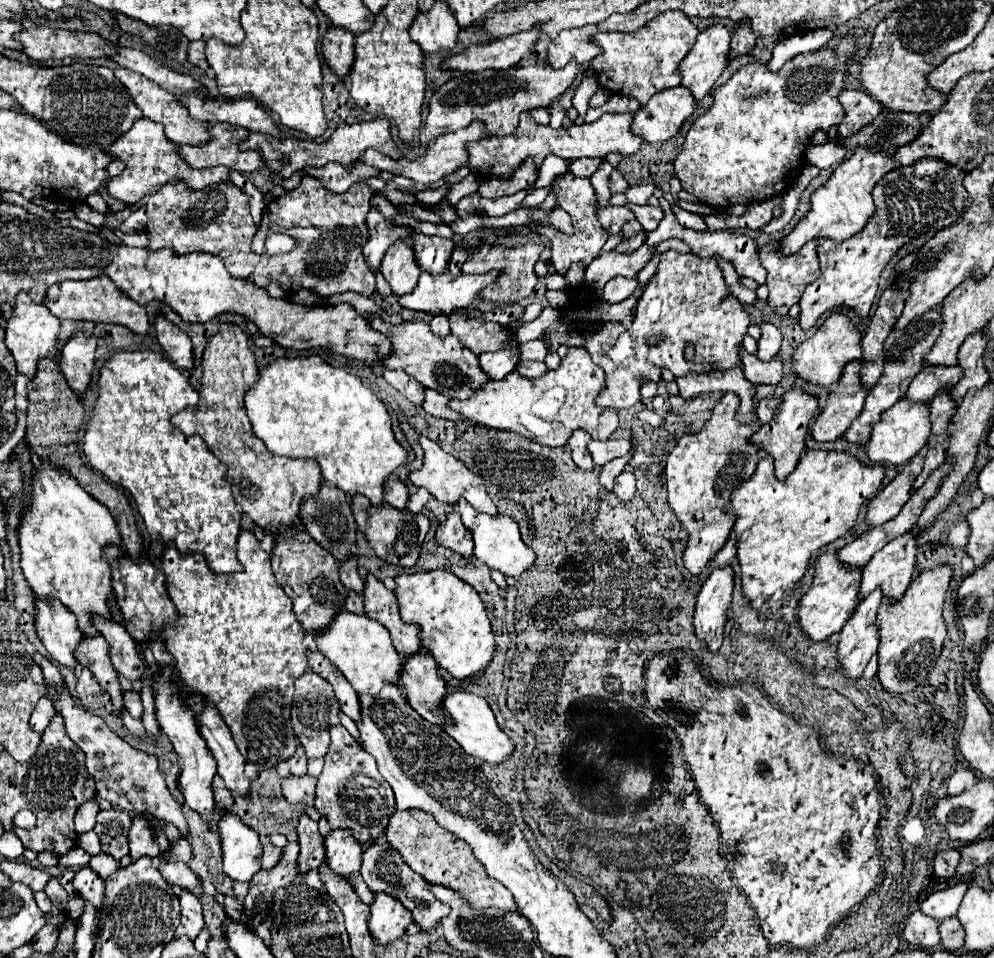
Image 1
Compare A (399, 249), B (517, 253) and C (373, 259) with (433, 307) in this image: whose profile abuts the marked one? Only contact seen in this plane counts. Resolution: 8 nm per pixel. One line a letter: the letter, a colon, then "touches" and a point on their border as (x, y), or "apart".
A: touches (413, 288)
B: touches (482, 273)
C: apart

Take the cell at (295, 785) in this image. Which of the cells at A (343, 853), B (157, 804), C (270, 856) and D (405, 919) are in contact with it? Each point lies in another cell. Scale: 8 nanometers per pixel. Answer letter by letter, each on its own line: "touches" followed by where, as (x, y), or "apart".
A: apart
B: apart
C: apart
D: apart

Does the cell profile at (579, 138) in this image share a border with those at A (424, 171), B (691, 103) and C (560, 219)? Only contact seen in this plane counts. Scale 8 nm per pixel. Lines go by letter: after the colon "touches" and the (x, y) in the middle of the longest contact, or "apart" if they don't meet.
A: touches (473, 142)
B: touches (635, 132)
C: apart

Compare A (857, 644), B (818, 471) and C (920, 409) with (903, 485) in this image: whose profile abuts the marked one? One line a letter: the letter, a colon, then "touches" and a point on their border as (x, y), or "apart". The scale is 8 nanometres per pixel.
A: apart
B: touches (872, 497)
C: touches (911, 458)

